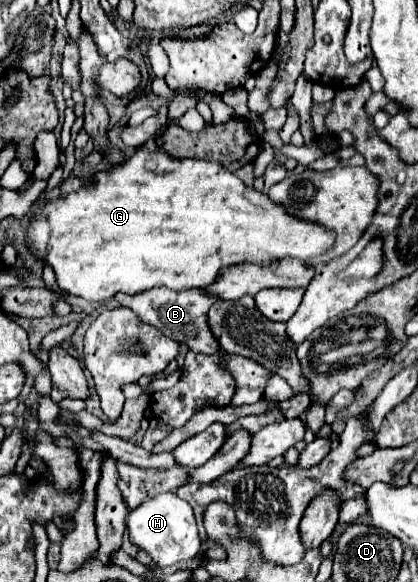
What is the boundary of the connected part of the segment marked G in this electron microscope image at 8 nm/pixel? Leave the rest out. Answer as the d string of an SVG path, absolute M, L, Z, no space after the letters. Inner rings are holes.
M148 140L122 168L116 168L116 172L100 170L94 174L94 184L82 188L82 192L48 200L44 208L36 212L32 228L28 230L28 244L38 258L44 260L46 254L48 264L56 272L60 290L86 300L104 300L116 292L140 294L156 286L170 290L208 288L218 280L222 268L244 262L270 266L278 264L282 256L304 262L330 252L336 244L336 236L330 228L314 220L290 214L284 204L272 202L268 194L246 186L224 166L208 160L174 158L154 140Z

